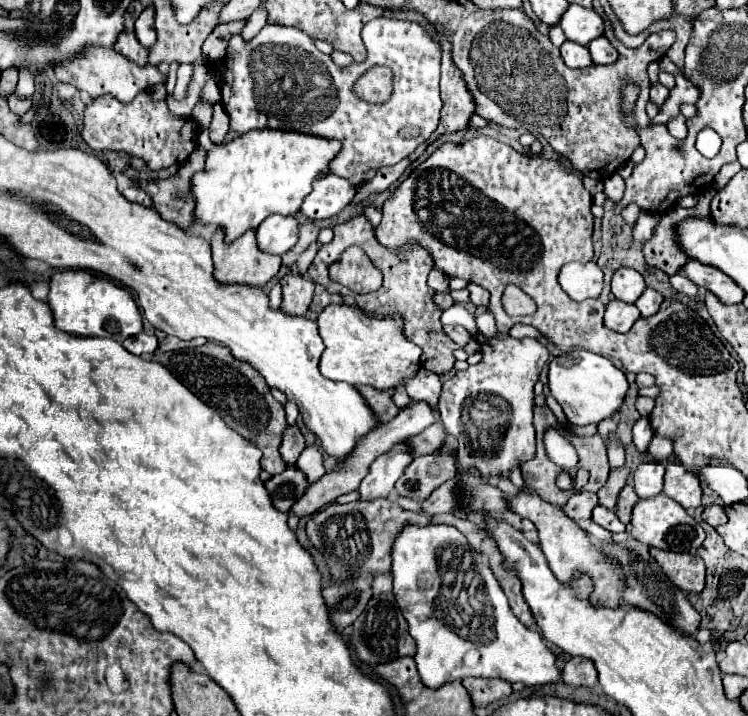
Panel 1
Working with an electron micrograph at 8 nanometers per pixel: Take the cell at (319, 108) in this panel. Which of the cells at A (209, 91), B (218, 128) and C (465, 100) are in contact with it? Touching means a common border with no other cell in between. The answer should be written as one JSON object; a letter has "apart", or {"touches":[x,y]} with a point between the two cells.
{"A":{"touches":[219,89]},"B":{"touches":[227,115]},"C":{"touches":[439,77]}}

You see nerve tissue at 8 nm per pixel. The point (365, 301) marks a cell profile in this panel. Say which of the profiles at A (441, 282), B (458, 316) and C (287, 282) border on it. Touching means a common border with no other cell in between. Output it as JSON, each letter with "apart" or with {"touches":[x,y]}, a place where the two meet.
{"A":{"touches":[427,280]},"B":{"touches":[441,320]},"C":{"touches":[310,279]}}

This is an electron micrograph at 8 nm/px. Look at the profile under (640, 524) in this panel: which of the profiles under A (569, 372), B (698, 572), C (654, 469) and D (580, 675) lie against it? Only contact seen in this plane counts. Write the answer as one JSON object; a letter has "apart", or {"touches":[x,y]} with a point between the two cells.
{"A":"apart","B":{"touches":[672,551]},"C":{"touches":[652,497]},"D":"apart"}

